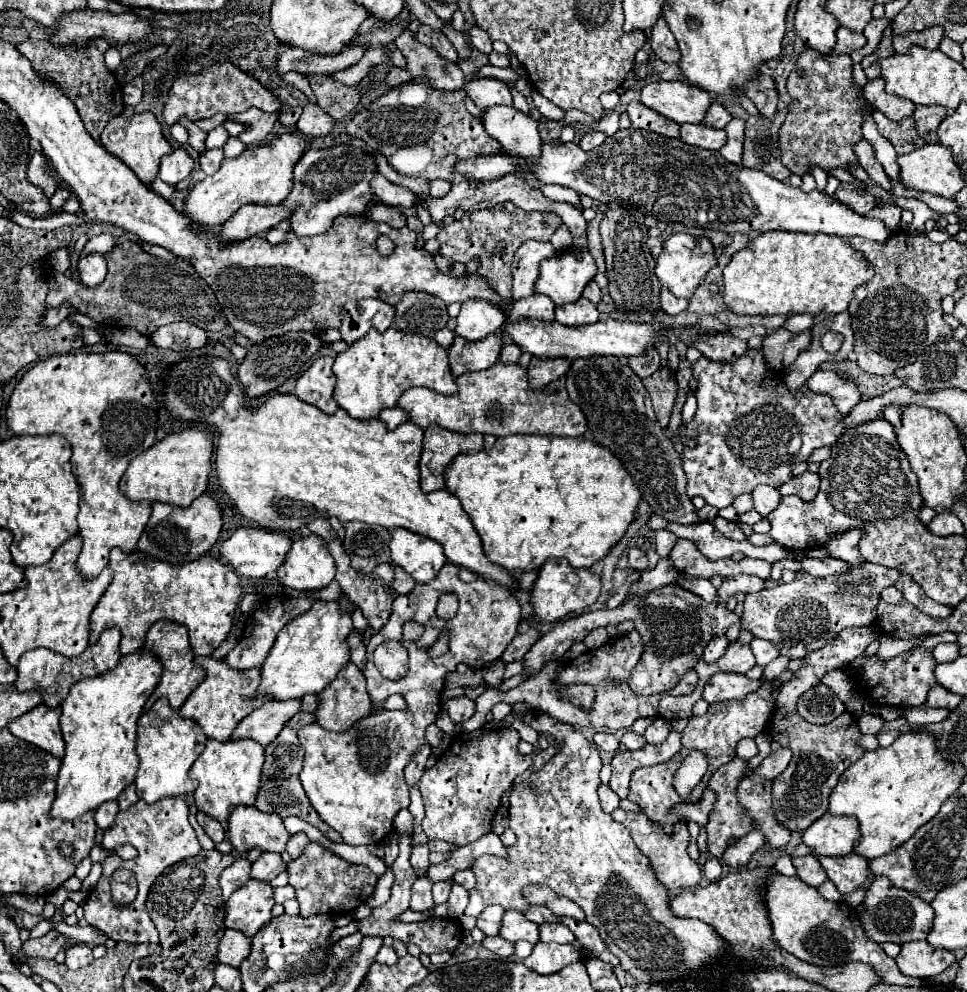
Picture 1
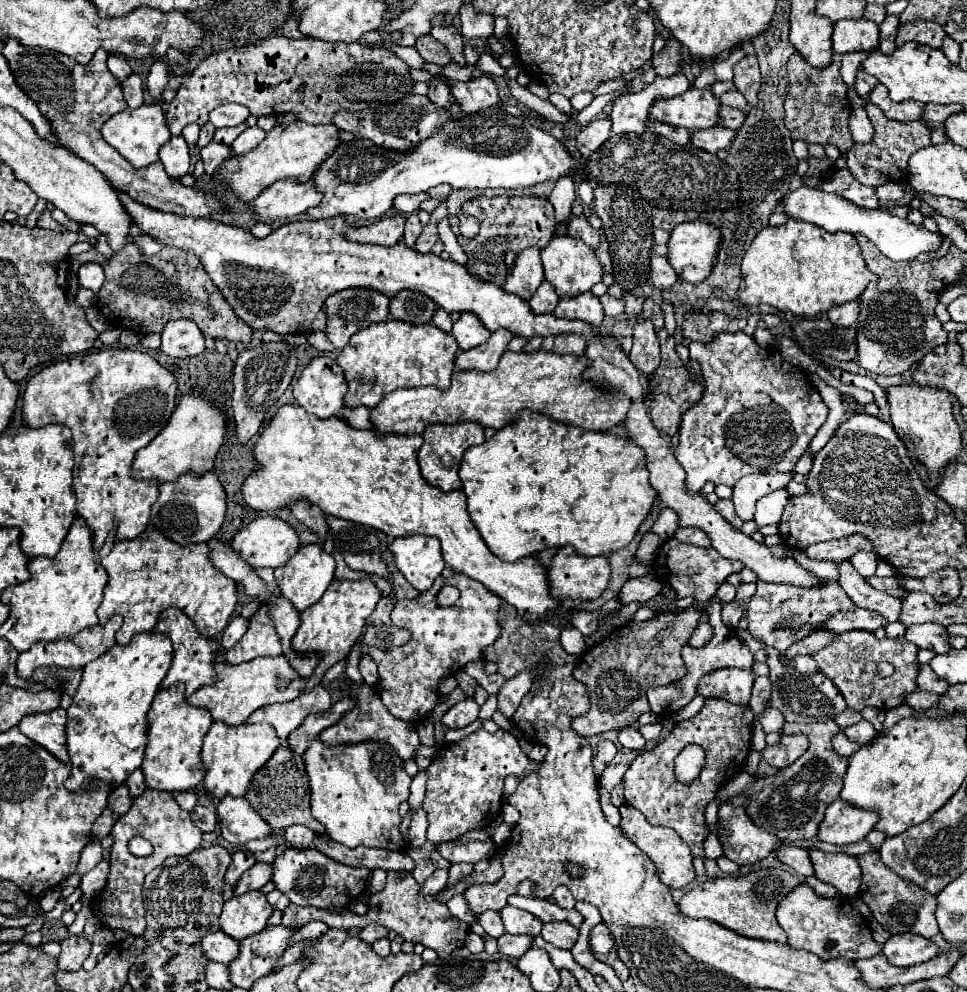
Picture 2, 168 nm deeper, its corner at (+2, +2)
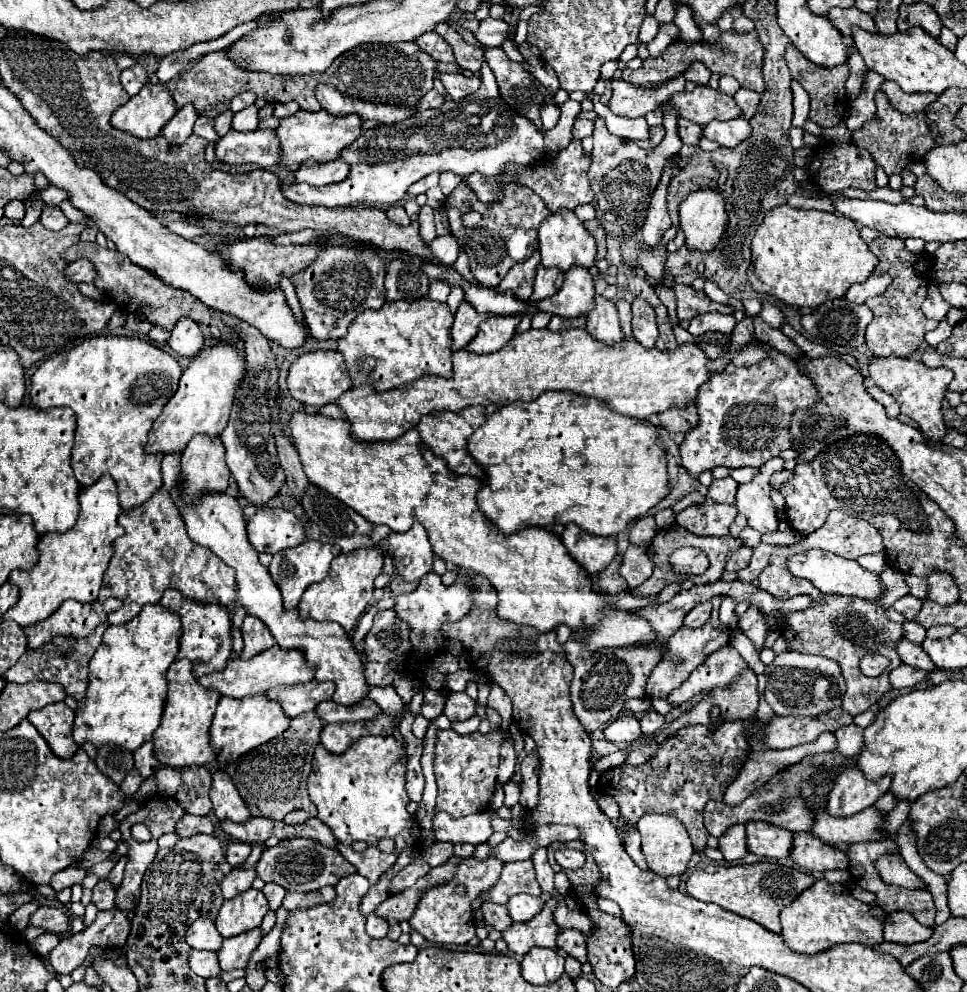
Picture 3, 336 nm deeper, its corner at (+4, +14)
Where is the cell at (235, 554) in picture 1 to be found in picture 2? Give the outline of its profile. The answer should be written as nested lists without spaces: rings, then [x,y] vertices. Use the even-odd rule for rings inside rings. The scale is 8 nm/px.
[[[257,517],[233,537],[233,549],[253,567],[281,567],[299,549],[297,531],[277,517]]]

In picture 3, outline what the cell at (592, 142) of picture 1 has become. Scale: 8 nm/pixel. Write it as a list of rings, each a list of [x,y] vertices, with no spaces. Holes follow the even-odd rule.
[[[577,119],[573,125],[573,139],[585,139],[593,135],[593,121]]]

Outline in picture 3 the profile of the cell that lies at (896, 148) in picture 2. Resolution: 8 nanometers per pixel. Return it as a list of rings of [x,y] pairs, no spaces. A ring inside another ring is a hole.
[[[881,91],[875,93],[875,105],[877,105],[877,113],[869,121],[865,121],[861,129],[853,131],[851,141],[855,145],[867,149],[871,153],[875,165],[881,167],[887,177],[899,175],[907,165],[919,163],[923,159],[923,155],[927,153],[927,149],[931,149],[935,145],[935,141],[929,133],[929,127],[927,127],[927,117],[925,117],[925,113],[905,115],[897,109],[891,109],[887,97]]]

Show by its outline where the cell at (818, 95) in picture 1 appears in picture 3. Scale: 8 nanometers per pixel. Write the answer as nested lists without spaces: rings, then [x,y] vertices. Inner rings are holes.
[[[793,45],[787,47],[787,53],[785,53],[785,59],[787,59],[787,65],[789,65],[789,71],[793,75],[795,81],[801,83],[801,87],[809,93],[811,97],[811,111],[809,111],[809,119],[821,127],[837,127],[839,123],[843,123],[845,119],[845,109],[847,109],[847,93],[845,93],[845,79],[849,75],[849,67],[847,63],[839,65],[839,67],[833,67],[833,69],[821,69],[821,67],[815,67],[811,61],[807,61],[799,49],[795,49]]]

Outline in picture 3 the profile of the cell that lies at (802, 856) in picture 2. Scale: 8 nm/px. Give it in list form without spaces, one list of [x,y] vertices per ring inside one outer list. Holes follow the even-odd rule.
[[[749,821],[747,823],[747,847],[751,853],[759,857],[783,859],[791,855],[793,833],[787,829],[779,829],[771,823]]]

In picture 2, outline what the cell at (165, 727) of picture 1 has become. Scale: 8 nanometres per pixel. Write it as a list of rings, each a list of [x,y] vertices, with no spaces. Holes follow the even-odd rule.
[[[175,683],[169,689],[161,689],[149,709],[149,745],[145,749],[143,773],[149,789],[161,791],[193,791],[201,785],[205,771],[201,769],[201,743],[209,731],[213,717],[203,707],[187,705],[185,685]]]

